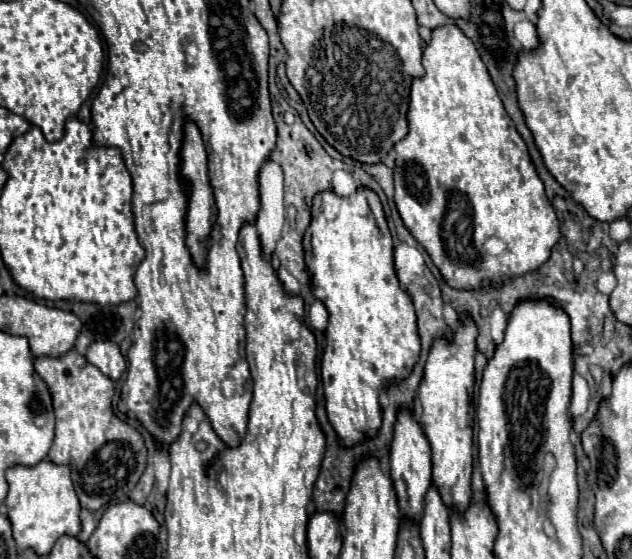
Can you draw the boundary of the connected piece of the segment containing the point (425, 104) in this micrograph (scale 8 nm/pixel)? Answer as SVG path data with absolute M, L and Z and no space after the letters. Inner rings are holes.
M456 24L438 26L430 34L430 42L424 44L422 64L426 72L414 78L410 88L408 134L394 144L394 202L406 228L454 288L478 288L484 280L498 286L504 276L536 270L548 260L550 248L560 238L558 218L546 198L544 182L530 162L526 144L506 114L474 42ZM488 236L498 236L506 242L506 250L500 256L488 256L484 252L482 244Z

